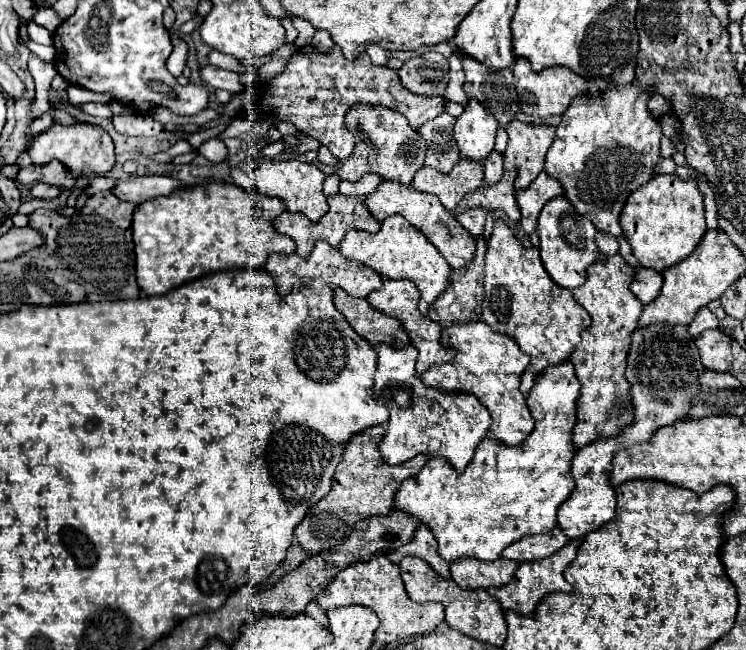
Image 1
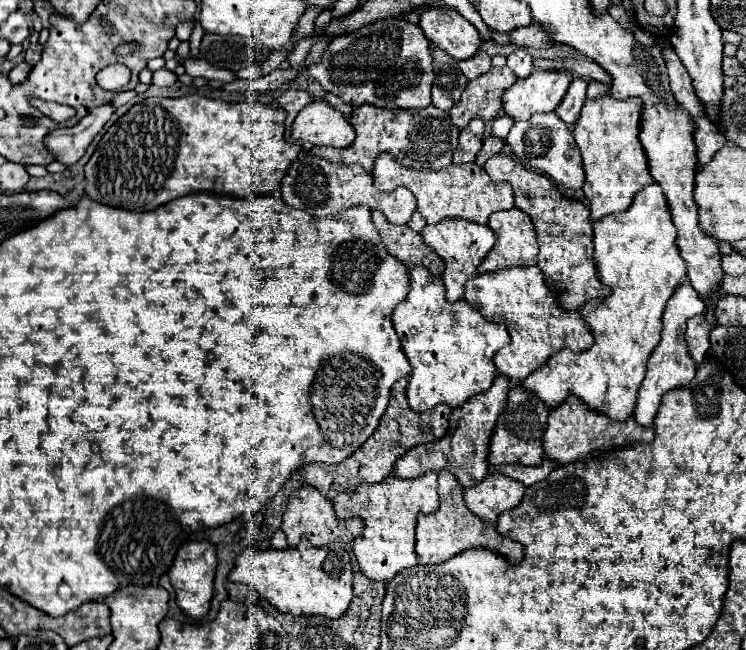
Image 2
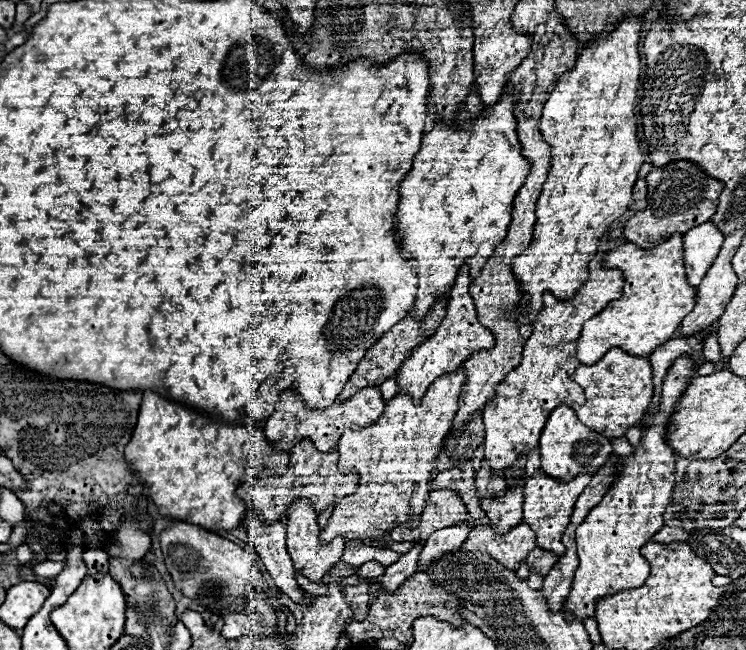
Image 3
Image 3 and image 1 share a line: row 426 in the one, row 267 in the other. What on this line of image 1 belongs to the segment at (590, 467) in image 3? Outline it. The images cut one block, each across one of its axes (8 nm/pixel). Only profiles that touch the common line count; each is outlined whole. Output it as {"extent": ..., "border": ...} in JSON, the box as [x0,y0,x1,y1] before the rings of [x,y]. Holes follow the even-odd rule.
{"extent":[538,198,598,290],"border":[[[552,198],[540,212],[538,218],[538,236],[540,236],[540,258],[544,264],[544,270],[548,276],[562,288],[574,290],[576,286],[584,284],[586,268],[596,262],[598,258],[598,246],[594,242],[596,228],[592,222],[582,218],[574,212],[574,206],[564,198]]]}

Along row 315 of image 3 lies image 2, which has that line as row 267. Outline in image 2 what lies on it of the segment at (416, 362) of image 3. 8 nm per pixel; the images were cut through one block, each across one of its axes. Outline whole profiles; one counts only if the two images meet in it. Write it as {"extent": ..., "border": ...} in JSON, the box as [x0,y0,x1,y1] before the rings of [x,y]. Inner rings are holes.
{"extent":[422,218,496,302],"border":[[[444,218],[438,224],[426,224],[422,230],[424,242],[438,252],[438,256],[444,260],[446,270],[442,274],[444,286],[446,286],[446,298],[450,302],[456,302],[464,296],[464,284],[476,274],[478,264],[484,260],[484,256],[492,250],[496,244],[496,232],[488,224],[476,224],[464,218]]]}

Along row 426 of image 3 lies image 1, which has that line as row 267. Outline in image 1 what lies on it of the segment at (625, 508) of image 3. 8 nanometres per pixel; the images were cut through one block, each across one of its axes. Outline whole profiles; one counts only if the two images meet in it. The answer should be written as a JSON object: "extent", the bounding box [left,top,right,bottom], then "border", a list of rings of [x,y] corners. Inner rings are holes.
{"extent":[620,174,706,272],"border":[[[676,174],[650,178],[644,186],[634,190],[620,214],[622,234],[632,246],[632,254],[644,268],[662,272],[672,264],[688,258],[706,234],[704,198],[694,180],[684,182]]]}

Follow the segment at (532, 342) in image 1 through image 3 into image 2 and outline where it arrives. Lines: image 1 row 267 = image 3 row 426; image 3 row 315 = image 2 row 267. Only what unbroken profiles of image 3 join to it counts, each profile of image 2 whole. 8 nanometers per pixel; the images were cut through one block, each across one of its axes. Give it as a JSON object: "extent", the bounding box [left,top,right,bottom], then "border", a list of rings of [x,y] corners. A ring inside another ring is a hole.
{"extent":[484,154,610,310],"border":[[[508,154],[492,156],[486,162],[484,170],[494,182],[506,180],[514,188],[514,206],[532,218],[540,246],[538,268],[544,272],[548,286],[554,286],[554,290],[562,292],[560,296],[562,306],[574,310],[580,308],[590,298],[606,298],[610,290],[598,278],[596,264],[592,260],[594,244],[592,244],[590,210],[580,200],[566,198],[548,176],[524,168]]]}

